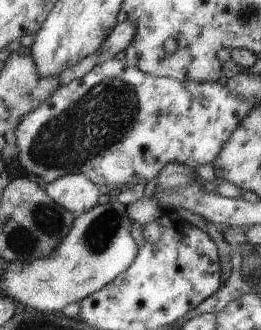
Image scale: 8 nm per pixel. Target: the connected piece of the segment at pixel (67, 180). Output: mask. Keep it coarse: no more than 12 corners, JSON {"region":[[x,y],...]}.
{"region":[[84,173],[46,183],[61,208],[77,216],[91,211],[99,198]]}

